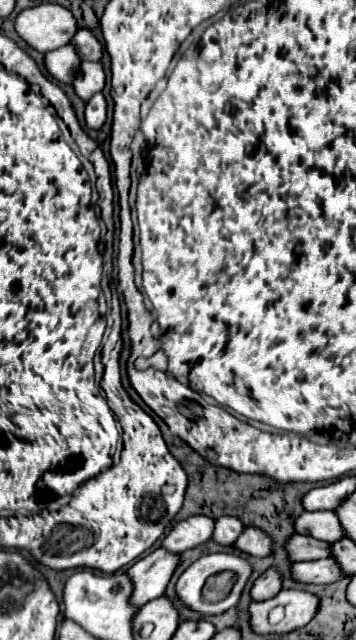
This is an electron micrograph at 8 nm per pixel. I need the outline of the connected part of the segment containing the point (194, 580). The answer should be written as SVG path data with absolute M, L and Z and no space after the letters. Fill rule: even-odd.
M226 552L206 554L206 556L202 556L202 558L198 558L192 566L188 566L188 568L180 574L174 590L176 590L178 600L180 600L186 608L190 608L190 610L194 610L194 612L198 612L198 614L202 614L202 616L218 616L218 614L226 612L228 608L232 608L232 606L238 604L240 592L242 592L246 580L250 578L250 572L252 572L250 564L248 564L246 558L242 558L240 554L226 554ZM224 570L232 570L232 572L236 574L236 584L234 584L234 588L232 588L232 592L230 592L222 602L216 602L216 604L204 602L204 600L202 600L202 586L204 586L204 582L208 580L208 576L212 576L212 574L216 574L216 572L224 572Z

